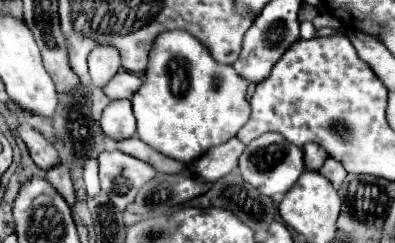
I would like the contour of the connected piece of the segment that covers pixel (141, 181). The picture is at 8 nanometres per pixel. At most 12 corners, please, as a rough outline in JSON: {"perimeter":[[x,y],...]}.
{"perimeter":[[104,150],[100,186],[120,210],[156,176],[148,162]]}

